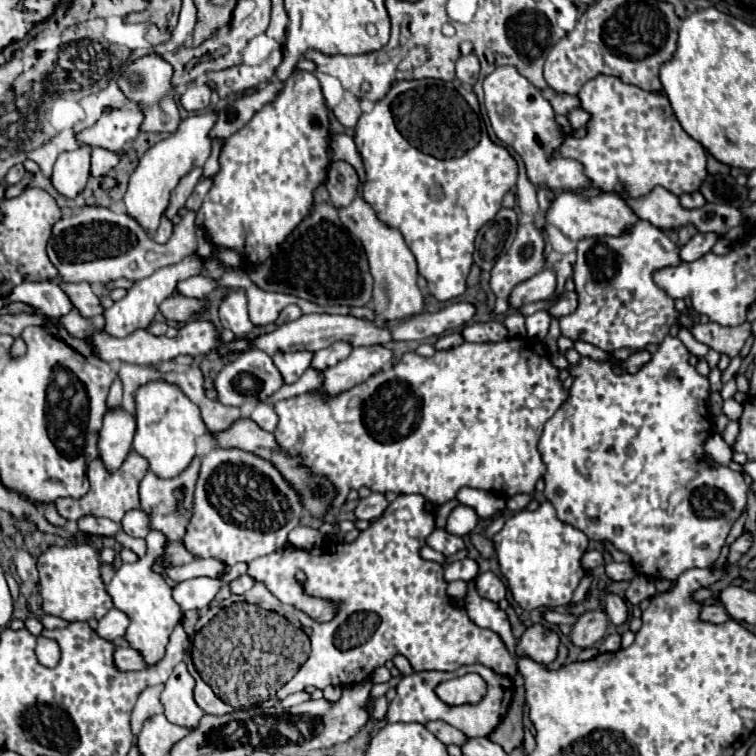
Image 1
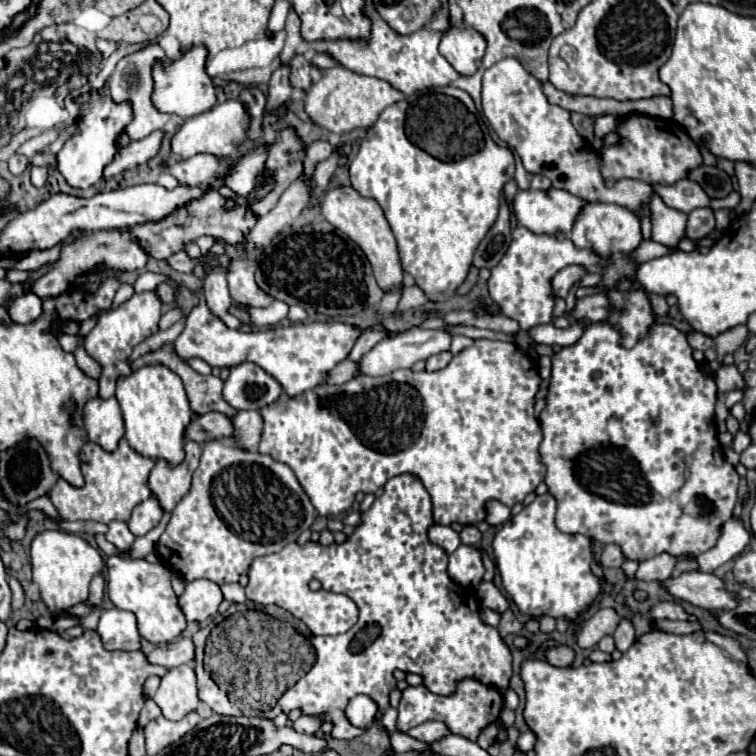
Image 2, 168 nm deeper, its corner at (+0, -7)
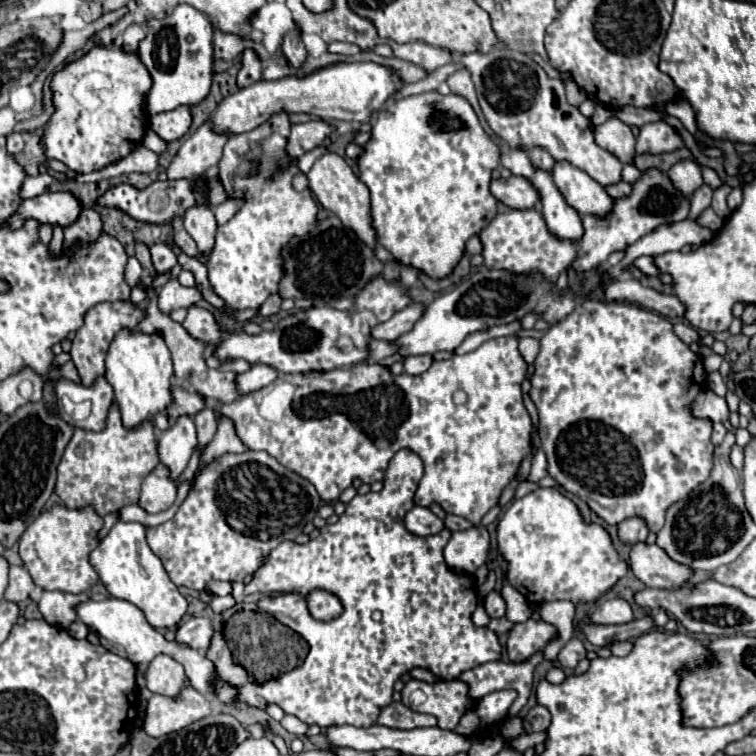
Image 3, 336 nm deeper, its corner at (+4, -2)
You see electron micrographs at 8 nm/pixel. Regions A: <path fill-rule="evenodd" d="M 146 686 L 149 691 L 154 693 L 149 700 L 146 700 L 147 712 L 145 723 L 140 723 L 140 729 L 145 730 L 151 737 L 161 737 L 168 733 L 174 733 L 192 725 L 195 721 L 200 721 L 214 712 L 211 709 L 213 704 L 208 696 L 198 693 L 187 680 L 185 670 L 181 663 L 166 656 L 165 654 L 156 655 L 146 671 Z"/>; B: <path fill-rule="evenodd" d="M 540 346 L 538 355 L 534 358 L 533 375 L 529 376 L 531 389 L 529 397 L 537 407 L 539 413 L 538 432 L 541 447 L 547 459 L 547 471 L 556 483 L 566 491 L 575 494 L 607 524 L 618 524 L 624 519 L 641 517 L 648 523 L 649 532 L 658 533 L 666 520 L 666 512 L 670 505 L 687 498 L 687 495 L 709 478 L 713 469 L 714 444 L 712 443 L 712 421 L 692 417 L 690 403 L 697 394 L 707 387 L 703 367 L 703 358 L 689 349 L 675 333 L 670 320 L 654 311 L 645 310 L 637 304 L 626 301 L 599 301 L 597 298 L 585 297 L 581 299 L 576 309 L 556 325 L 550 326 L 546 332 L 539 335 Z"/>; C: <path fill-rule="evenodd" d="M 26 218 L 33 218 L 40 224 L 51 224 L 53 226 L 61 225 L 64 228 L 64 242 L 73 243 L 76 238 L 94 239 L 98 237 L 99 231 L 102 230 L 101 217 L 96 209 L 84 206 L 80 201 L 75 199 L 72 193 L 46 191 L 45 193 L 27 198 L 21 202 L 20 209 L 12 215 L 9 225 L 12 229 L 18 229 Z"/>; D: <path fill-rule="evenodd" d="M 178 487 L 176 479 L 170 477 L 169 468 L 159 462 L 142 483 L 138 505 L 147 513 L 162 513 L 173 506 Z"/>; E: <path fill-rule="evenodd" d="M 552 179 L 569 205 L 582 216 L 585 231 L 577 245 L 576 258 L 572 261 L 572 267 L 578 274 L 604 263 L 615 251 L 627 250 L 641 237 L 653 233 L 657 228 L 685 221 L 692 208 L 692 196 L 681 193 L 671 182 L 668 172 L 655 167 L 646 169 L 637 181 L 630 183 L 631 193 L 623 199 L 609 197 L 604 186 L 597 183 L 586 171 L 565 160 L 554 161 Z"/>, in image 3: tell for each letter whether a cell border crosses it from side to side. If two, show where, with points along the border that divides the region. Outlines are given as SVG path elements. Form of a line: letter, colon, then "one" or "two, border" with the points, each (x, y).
A: two, border (188, 681), (173, 696), (154, 694)
B: one
C: two, border (84, 206), (80, 209), (78, 215), (64, 228)
D: one
E: two, border (613, 199), (612, 206), (606, 213), (602, 215), (586, 213), (582, 216)

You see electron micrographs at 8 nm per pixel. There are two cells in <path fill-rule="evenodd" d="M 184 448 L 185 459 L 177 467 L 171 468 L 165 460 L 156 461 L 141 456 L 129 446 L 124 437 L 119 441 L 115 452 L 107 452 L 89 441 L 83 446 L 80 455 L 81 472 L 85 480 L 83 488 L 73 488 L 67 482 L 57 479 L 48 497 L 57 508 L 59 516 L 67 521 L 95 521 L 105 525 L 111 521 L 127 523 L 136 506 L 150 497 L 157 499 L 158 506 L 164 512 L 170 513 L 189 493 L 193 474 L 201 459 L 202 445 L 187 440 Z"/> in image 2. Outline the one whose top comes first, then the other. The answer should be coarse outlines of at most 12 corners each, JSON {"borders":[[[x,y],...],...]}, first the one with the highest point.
{"borders":[[[124,437],[115,452],[89,441],[83,488],[57,479],[63,520],[127,523],[152,497],[156,460]],[[185,443],[171,468],[157,460],[148,488],[164,512],[189,493],[202,445]]]}

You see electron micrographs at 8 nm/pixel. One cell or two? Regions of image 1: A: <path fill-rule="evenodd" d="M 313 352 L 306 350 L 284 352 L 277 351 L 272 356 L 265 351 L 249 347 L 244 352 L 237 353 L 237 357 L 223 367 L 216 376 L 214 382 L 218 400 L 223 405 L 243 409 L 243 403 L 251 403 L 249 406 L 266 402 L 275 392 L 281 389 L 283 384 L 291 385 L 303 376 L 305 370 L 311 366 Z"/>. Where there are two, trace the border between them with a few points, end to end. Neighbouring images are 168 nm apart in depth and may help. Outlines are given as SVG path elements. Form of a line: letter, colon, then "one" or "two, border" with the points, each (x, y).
A: two, border (271, 356), (272, 364), (284, 383)

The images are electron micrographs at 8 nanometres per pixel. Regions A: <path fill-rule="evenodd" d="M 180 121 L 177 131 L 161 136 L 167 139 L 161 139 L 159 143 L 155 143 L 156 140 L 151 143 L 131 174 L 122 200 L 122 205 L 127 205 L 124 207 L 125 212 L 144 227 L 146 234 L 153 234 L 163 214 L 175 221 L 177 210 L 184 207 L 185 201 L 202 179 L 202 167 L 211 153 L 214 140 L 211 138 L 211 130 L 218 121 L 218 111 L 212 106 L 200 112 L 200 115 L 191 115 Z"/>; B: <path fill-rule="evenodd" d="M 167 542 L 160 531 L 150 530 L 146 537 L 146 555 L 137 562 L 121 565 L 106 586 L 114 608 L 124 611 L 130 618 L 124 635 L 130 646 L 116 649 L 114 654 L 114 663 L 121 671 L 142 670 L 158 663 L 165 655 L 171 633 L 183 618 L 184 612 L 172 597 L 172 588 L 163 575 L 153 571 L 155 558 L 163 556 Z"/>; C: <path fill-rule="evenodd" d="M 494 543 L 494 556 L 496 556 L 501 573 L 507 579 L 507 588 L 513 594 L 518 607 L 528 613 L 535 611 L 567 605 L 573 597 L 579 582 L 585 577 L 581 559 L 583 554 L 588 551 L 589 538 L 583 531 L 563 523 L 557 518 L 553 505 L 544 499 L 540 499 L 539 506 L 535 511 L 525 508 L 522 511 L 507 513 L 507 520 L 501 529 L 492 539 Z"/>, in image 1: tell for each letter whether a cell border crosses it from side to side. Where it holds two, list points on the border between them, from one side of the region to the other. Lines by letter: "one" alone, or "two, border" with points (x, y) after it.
A: two, border (201, 167), (189, 170), (178, 181), (170, 193), (165, 213)
B: two, border (130, 646), (140, 652), (148, 665)
C: one

